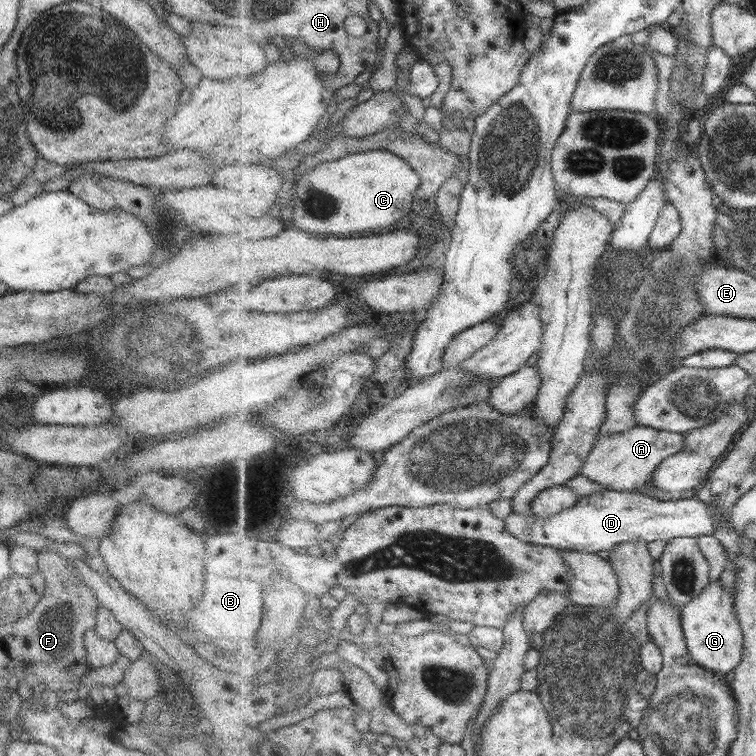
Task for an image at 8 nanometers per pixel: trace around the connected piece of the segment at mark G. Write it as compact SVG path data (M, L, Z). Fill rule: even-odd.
M721 579L710 583L698 597L680 607L684 633L694 661L718 673L729 674L735 670L744 655L744 630L736 613L734 596L723 586Z

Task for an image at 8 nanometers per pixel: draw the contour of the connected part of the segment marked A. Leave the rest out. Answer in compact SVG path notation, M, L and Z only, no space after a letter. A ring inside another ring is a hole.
M637 426L621 434L600 437L593 447L593 453L589 455L588 461L583 465L581 475L600 484L605 489L619 492L647 491L659 500L668 501L671 499L672 493L652 488L652 476L661 461L665 461L669 456L677 455L683 449L685 449L684 434Z

